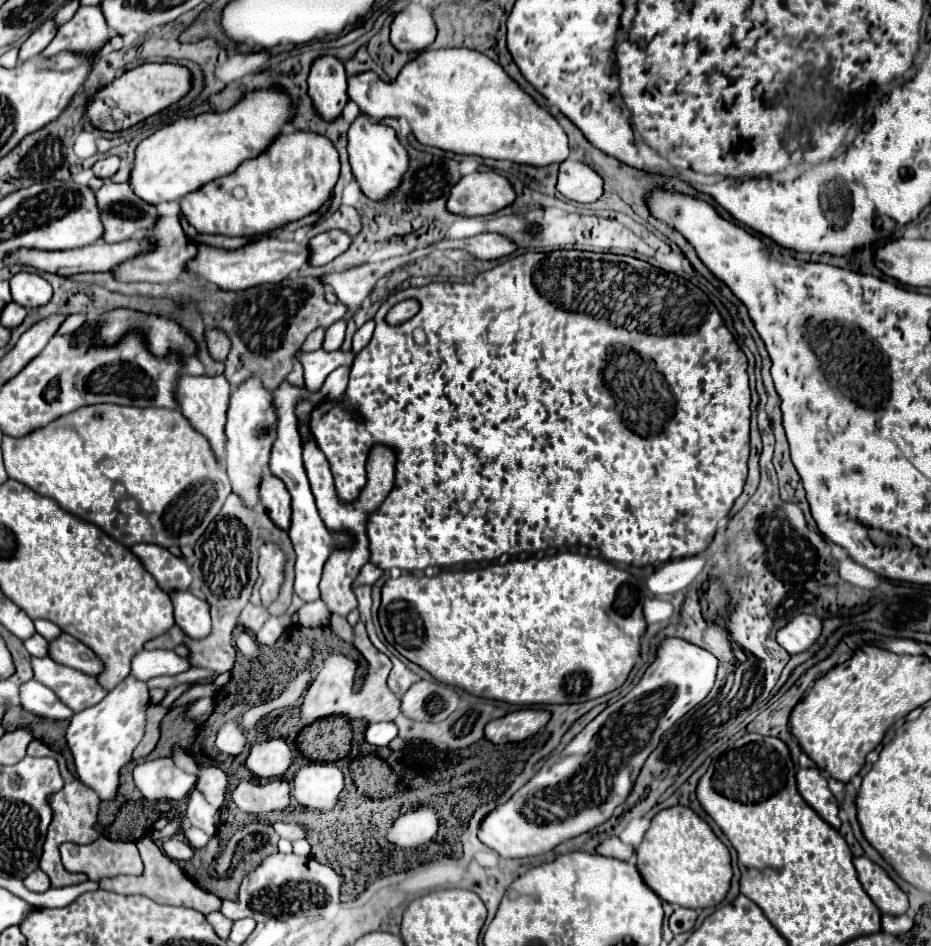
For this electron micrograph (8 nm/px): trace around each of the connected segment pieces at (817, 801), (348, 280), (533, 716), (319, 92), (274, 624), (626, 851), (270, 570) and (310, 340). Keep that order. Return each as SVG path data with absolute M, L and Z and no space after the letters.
M800 768L796 774L798 792L802 798L832 826L840 828L838 802L828 788L828 780L820 774L818 768Z
M408 256L386 260L386 262L368 262L368 264L360 264L356 268L338 272L338 274L326 274L326 276L320 276L320 282L324 286L332 286L334 294L338 296L338 300L342 304L346 304L352 312L356 312L360 308L362 300L374 288L374 284L384 274L392 272L394 268L398 268L400 260L406 262Z
M524 708L510 712L502 718L490 720L484 728L484 736L494 744L506 744L506 742L520 742L530 738L538 732L546 722L550 720L548 710L538 708Z
M320 56L312 62L308 76L308 94L324 120L334 120L342 114L348 102L348 80L344 62L336 56Z
M287 613L283 616L271 616L268 619L268 622L264 624L264 628L260 632L256 632L258 636L258 642L260 644L274 644L278 640L278 636L282 634L285 628L289 627L292 624L292 619Z
M612 836L612 838L604 840L596 852L602 854L602 856L618 858L618 860L630 860L630 856L634 854L634 848L630 844L624 844L620 838Z
M266 542L266 544L260 546L258 572L264 578L266 592L276 592L276 588L282 584L282 580L284 580L284 576L282 576L284 562L286 562L286 556L276 544Z
M316 328L316 330L312 330L312 332L308 334L308 338L304 340L302 350L306 350L306 352L313 352L322 348L324 332L326 332L324 328Z

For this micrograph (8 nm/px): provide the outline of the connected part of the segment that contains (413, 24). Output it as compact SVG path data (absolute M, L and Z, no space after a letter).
M414 2L400 10L390 24L390 40L400 52L420 52L428 48L434 38L436 24L432 20L432 14L424 6Z

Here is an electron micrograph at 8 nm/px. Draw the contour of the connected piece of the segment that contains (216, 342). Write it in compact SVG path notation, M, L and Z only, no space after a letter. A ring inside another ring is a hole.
M206 330L204 332L204 338L206 338L206 344L208 344L208 352L214 360L218 362L224 362L226 356L228 356L228 338L224 336L224 332L220 330Z

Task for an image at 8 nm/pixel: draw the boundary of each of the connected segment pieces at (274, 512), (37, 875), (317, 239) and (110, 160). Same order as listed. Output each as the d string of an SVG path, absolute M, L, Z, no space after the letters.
M266 476L264 484L260 486L260 494L262 494L262 506L264 506L266 514L270 516L270 520L280 530L288 532L292 510L290 510L290 496L288 496L288 490L284 488L284 484L280 480L276 480L274 476Z
M34 870L30 876L26 876L24 880L24 886L30 890L30 892L46 892L50 888L48 884L48 876L42 872L42 870Z
M328 230L318 236L314 236L308 246L310 246L310 262L312 266L324 266L332 262L336 256L346 252L352 244L352 236L344 230Z
M108 156L104 160L98 160L92 170L94 170L94 174L98 178L108 180L108 178L112 178L118 172L118 168L120 168L120 158L118 156Z

